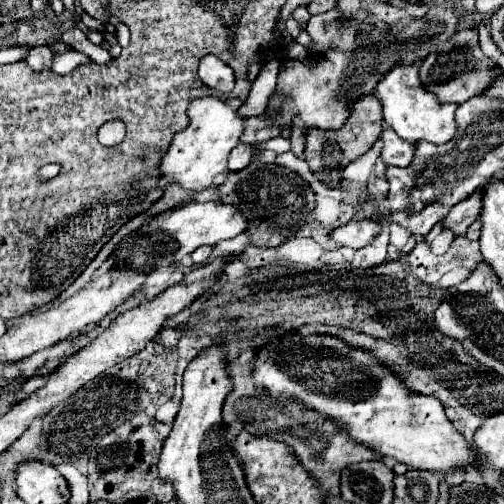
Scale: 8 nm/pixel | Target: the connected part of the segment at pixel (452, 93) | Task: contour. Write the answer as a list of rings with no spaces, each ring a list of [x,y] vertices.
[[[465,28],[465,30],[459,30],[457,34],[453,34],[451,40],[441,44],[437,48],[437,52],[429,54],[429,58],[425,58],[425,62],[421,62],[421,84],[425,86],[425,90],[435,94],[439,102],[445,102],[445,104],[449,104],[449,102],[461,104],[461,102],[469,100],[473,94],[477,96],[499,74],[501,74],[499,66],[481,52],[479,34],[477,34],[477,30],[471,30],[471,28]]]

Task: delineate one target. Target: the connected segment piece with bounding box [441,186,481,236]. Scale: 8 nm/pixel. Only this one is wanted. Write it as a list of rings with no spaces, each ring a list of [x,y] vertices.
[[[481,186],[467,200],[453,206],[449,214],[441,220],[441,224],[443,228],[451,230],[455,236],[463,236],[467,228],[477,220],[479,210],[481,210]]]

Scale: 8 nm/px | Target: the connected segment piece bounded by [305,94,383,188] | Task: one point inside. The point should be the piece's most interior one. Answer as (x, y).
(327, 152)

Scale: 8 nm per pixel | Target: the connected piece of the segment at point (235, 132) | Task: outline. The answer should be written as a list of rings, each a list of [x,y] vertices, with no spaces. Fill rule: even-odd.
[[[211,96],[193,100],[187,114],[191,124],[173,136],[167,154],[159,162],[159,178],[181,186],[185,192],[199,192],[209,188],[215,178],[227,170],[227,156],[239,144],[243,118],[239,118],[237,112],[231,110],[223,100]]]

